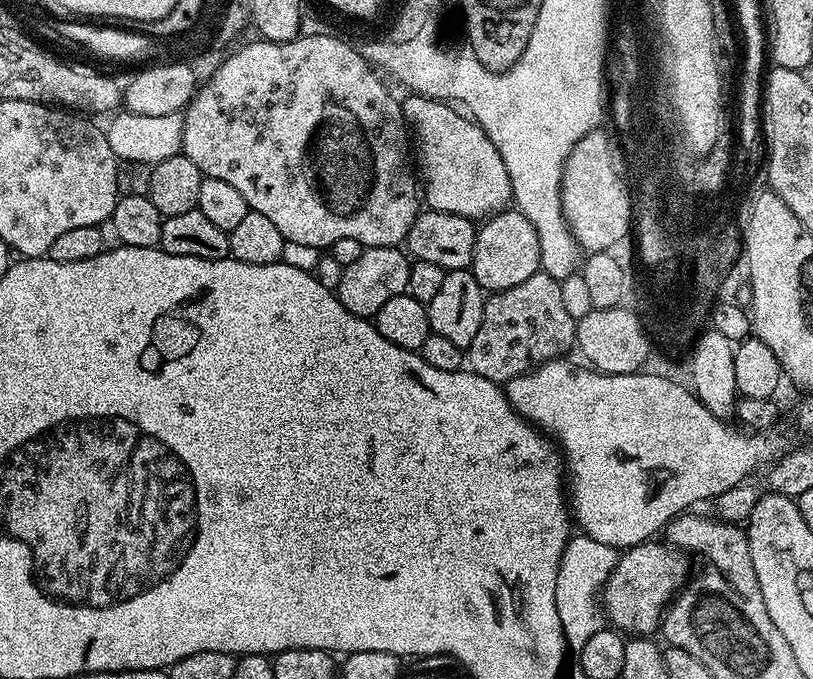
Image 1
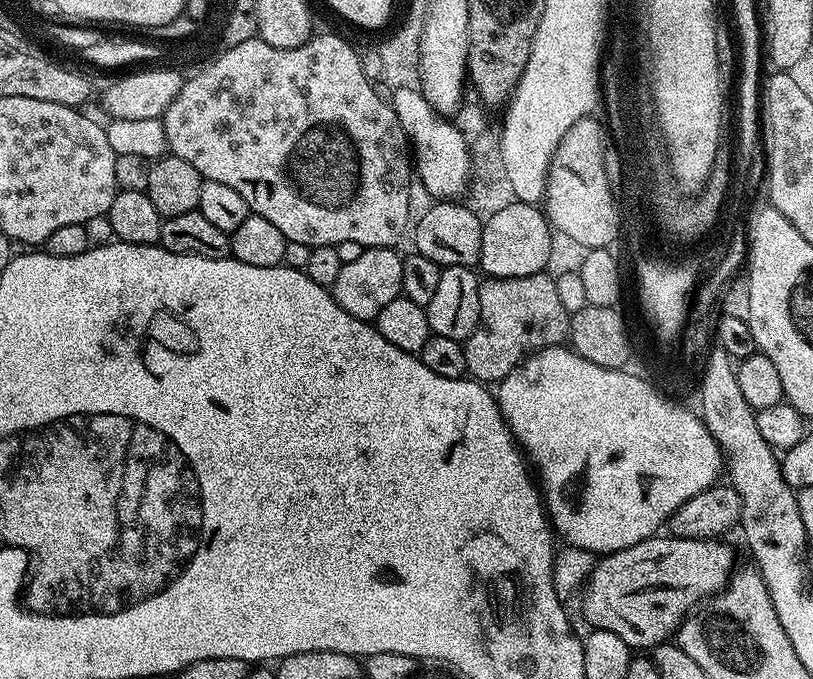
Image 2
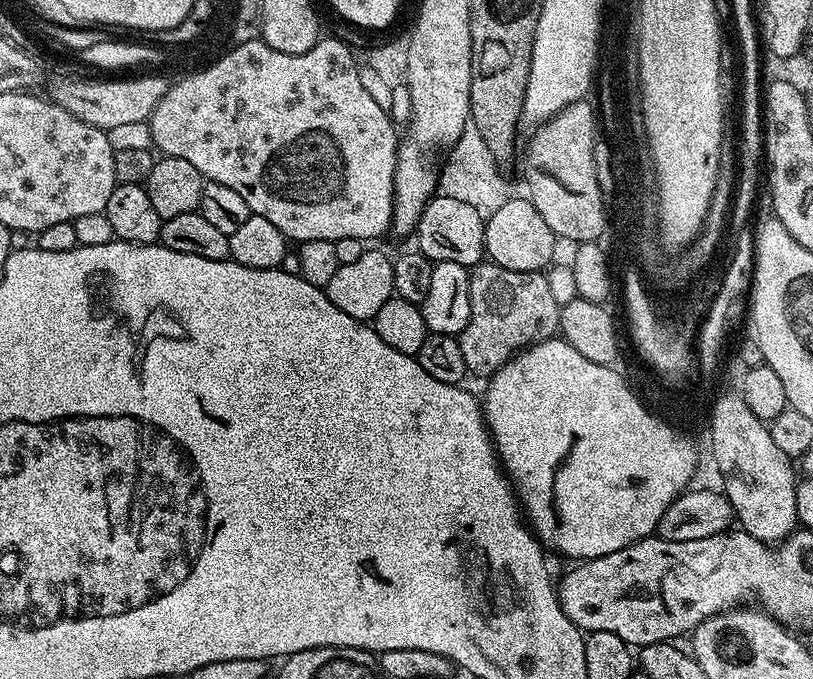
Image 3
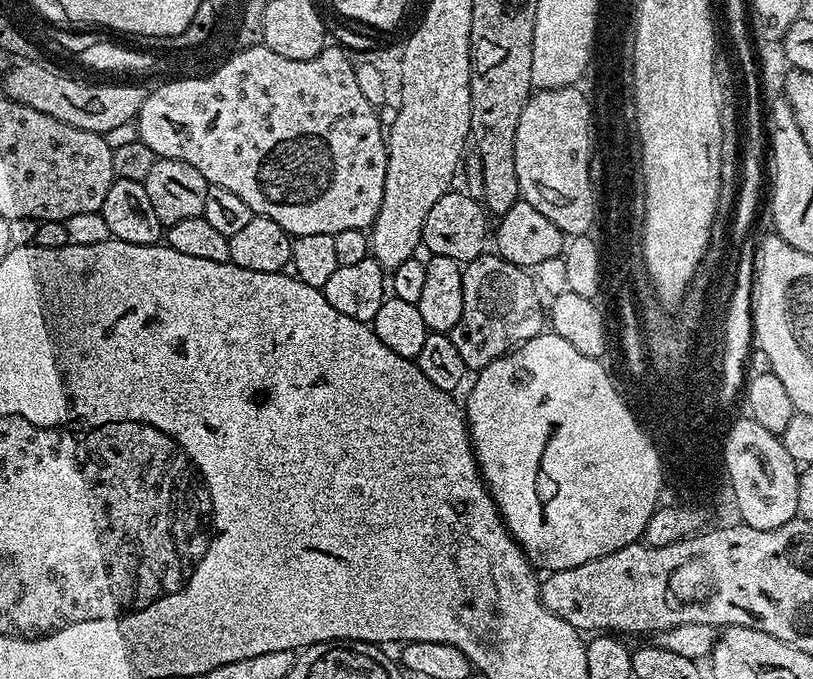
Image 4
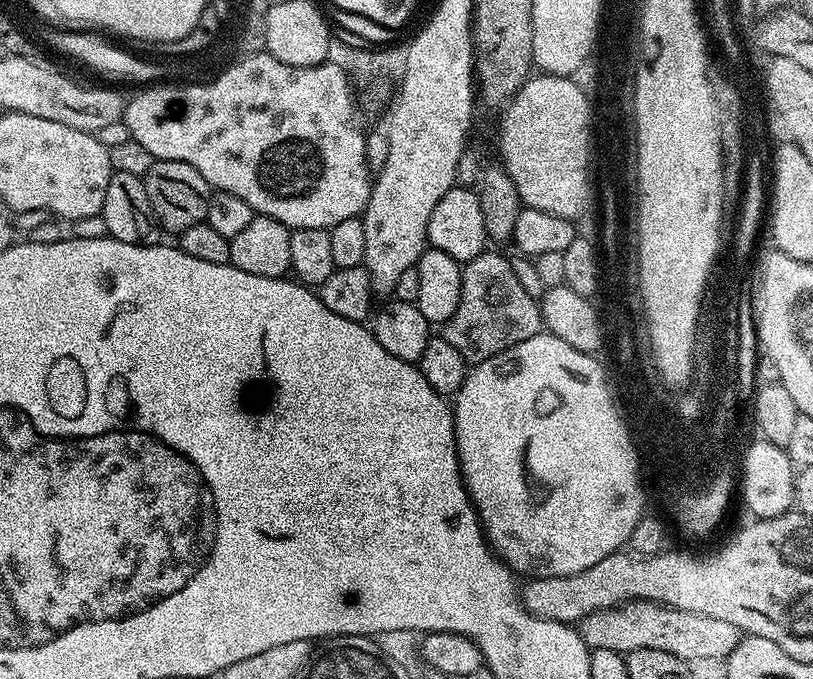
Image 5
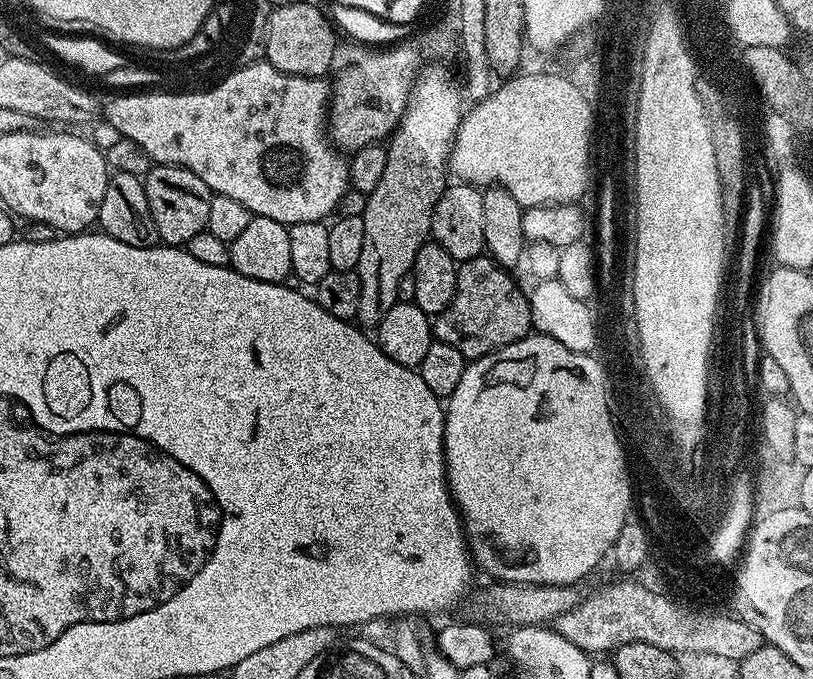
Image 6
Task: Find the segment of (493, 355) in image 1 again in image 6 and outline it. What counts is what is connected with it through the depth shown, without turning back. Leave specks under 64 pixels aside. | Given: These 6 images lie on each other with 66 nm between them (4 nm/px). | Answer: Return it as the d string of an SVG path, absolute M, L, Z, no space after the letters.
M481 254L475 256L473 260L463 261L456 269L456 293L450 302L450 306L435 317L432 325L432 334L436 340L446 342L462 354L465 361L471 362L482 358L486 354L496 352L500 348L505 348L507 344L518 342L524 336L533 331L532 319L530 318L530 306L525 289L520 289L512 281L513 273L495 264L491 256Z

